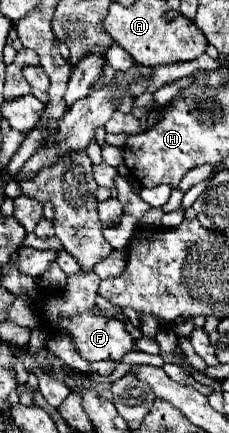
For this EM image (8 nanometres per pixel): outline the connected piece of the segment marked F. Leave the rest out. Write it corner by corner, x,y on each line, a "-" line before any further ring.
76,272
72,276
68,276
68,286
64,288
64,292
60,292
60,306
46,306
46,316
48,318
60,318
56,330
68,330
80,356
88,362
94,360
114,360
118,362
124,354
128,354
136,340
132,338
132,334
126,330
124,322
120,320
112,320
112,318
102,318
102,316
94,316
90,310
96,306
96,296
98,296
98,284
100,278
94,272

